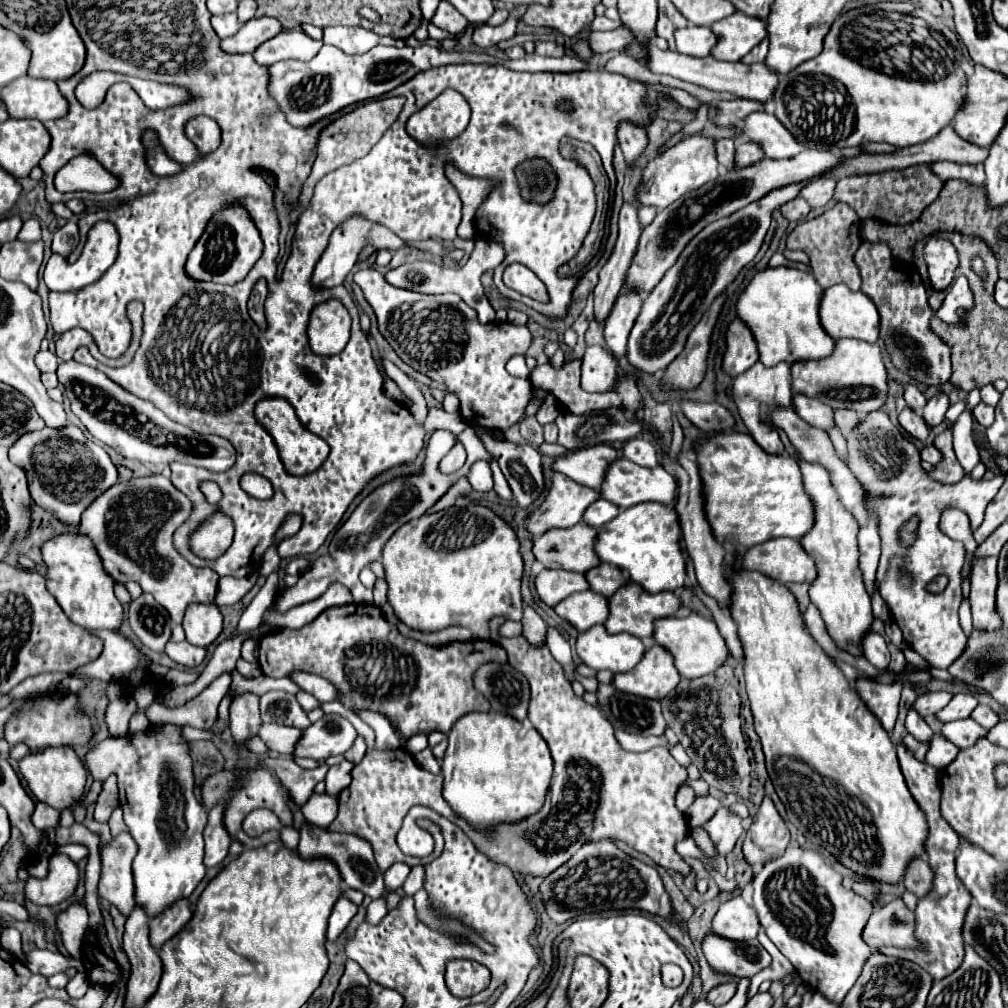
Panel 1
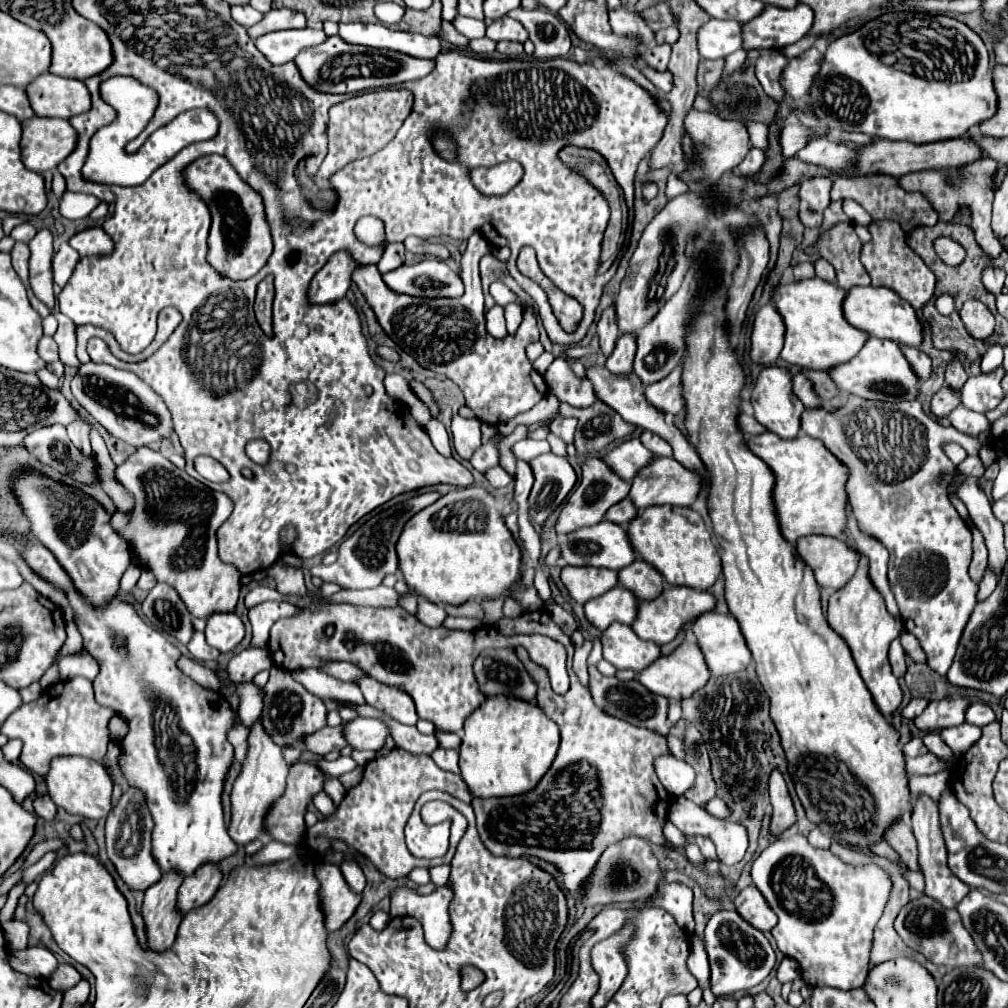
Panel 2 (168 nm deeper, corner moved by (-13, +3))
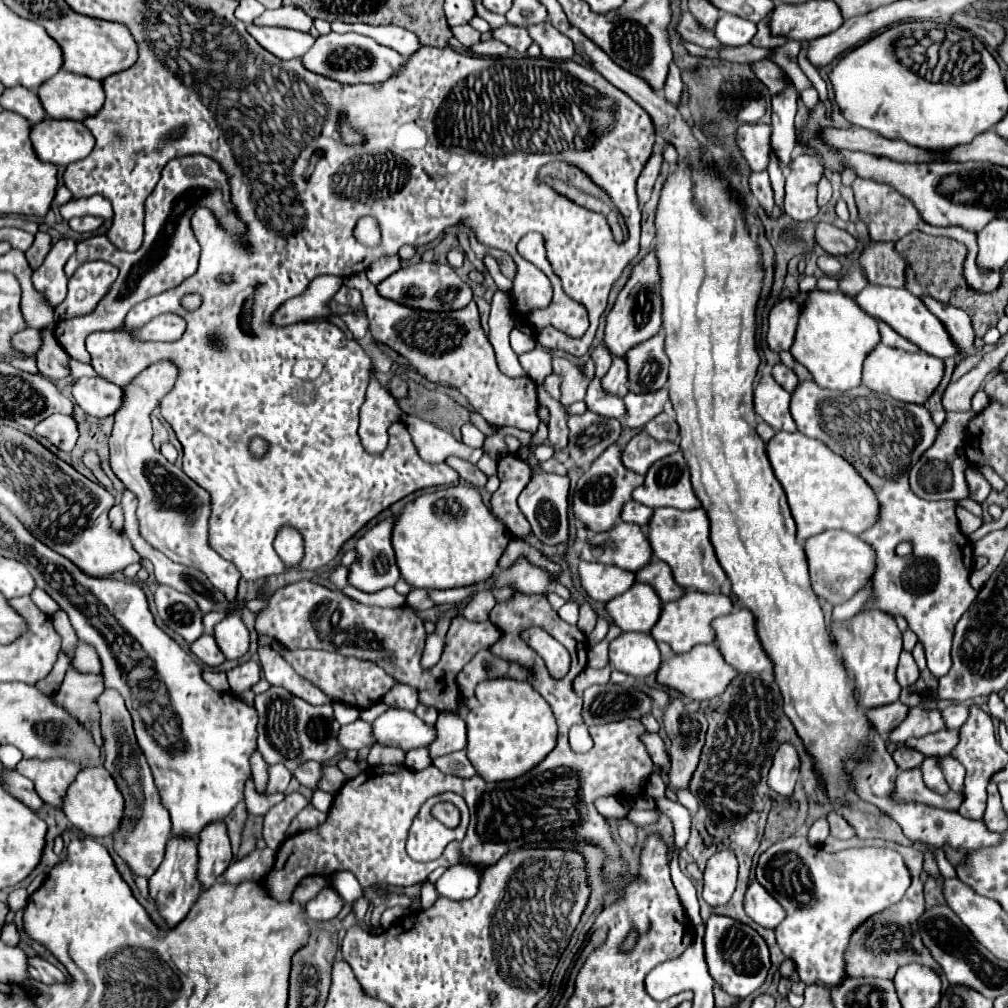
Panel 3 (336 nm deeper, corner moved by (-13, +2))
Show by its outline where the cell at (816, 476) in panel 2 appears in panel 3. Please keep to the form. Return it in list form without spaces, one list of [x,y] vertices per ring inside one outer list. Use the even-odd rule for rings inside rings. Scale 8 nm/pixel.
[[[776,432],[776,436],[766,444],[766,454],[768,454],[768,460],[772,464],[772,470],[778,478],[778,482],[782,484],[782,488],[788,496],[788,506],[792,510],[792,518],[798,528],[798,532],[796,532],[798,542],[802,542],[814,534],[826,532],[826,530],[844,530],[844,532],[858,536],[866,528],[870,528],[870,524],[874,524],[878,520],[878,500],[874,500],[872,488],[862,480],[862,476],[858,476],[858,472],[854,470],[854,466],[850,462],[846,462],[842,456],[834,454],[824,442],[802,436],[800,432],[794,432],[794,434]]]

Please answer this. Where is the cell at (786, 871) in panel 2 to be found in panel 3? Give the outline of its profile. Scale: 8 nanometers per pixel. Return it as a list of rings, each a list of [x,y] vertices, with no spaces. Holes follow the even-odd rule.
[[[790,836],[778,840],[770,846],[758,860],[756,880],[768,890],[778,904],[782,904],[786,918],[776,928],[776,940],[784,956],[796,962],[796,970],[802,982],[806,984],[824,984],[838,986],[848,978],[844,952],[850,944],[852,934],[862,926],[870,916],[890,908],[900,902],[906,888],[910,886],[910,874],[904,866],[904,860],[898,852],[890,848],[850,848],[836,854],[828,854],[818,846],[812,846],[806,836]]]

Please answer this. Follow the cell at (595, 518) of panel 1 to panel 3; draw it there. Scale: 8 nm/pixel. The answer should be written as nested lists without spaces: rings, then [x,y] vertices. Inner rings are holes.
[[[628,500],[622,508],[622,514],[620,514],[620,520],[624,522],[632,522],[632,524],[638,524],[642,528],[646,528],[646,524],[650,522],[650,516],[652,516],[652,508],[646,508],[634,500]]]

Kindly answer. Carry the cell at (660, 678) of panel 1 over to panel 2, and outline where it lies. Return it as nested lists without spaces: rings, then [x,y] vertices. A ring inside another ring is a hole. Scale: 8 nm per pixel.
[[[686,639],[670,655],[658,657],[650,667],[646,667],[646,671],[638,673],[638,681],[646,689],[654,691],[656,695],[664,695],[668,699],[686,699],[688,695],[694,695],[694,691],[700,691],[708,683],[710,677],[712,677],[710,669],[694,639]]]

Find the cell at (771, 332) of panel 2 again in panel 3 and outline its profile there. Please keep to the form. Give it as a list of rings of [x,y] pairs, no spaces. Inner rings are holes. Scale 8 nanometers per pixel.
[[[778,300],[768,316],[766,342],[772,352],[784,352],[794,342],[796,322],[798,322],[800,302],[796,300]]]

